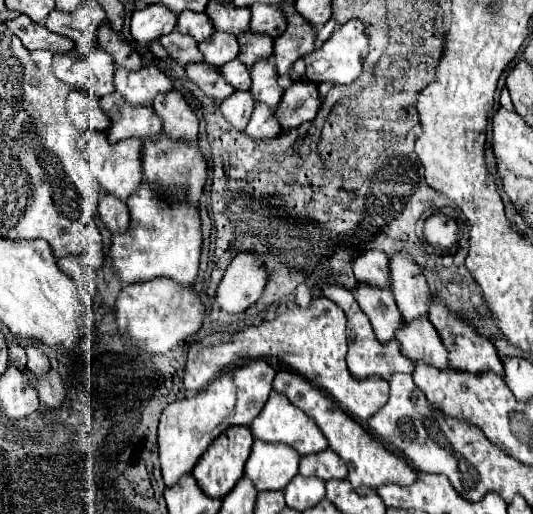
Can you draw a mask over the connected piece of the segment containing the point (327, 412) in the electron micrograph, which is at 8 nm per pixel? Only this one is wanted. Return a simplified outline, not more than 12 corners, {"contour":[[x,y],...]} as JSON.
{"contour":[[306,378],[274,390],[306,412],[356,488],[410,486],[416,472]]}

